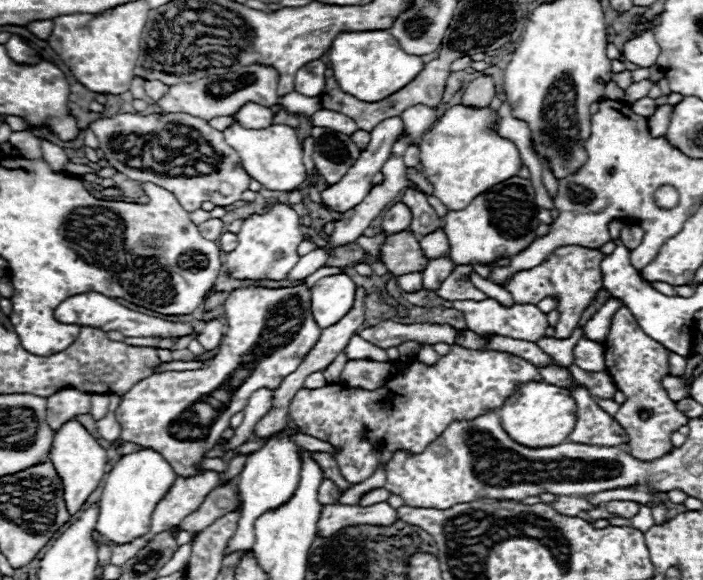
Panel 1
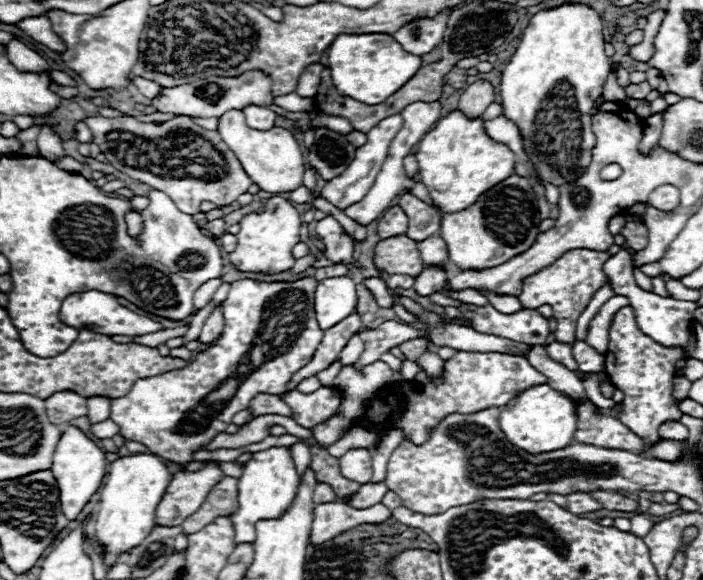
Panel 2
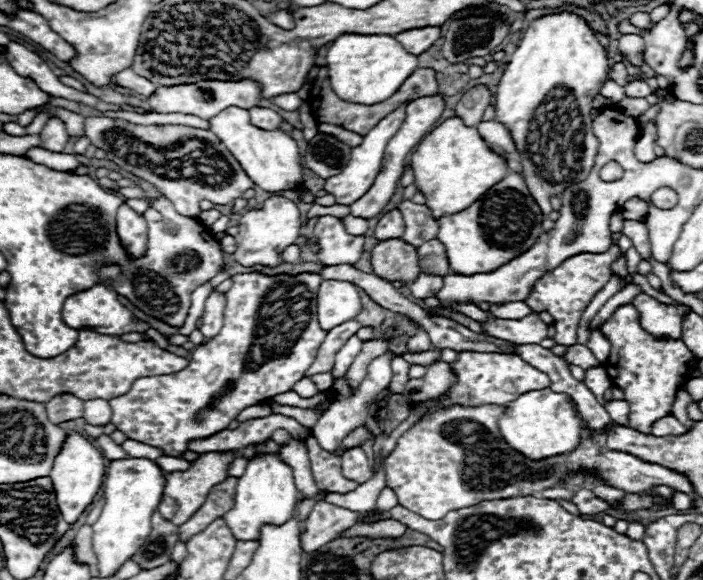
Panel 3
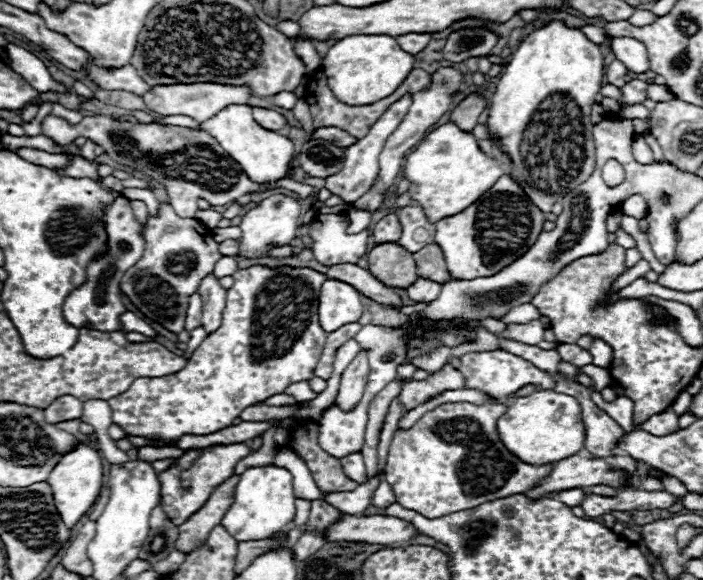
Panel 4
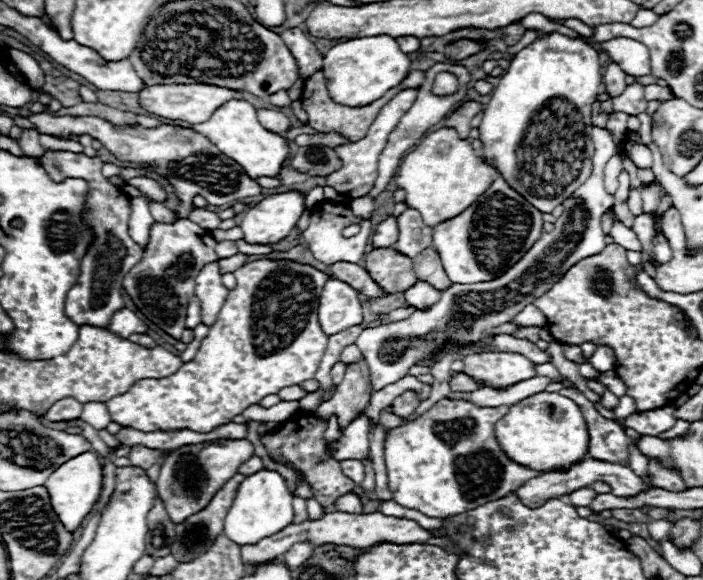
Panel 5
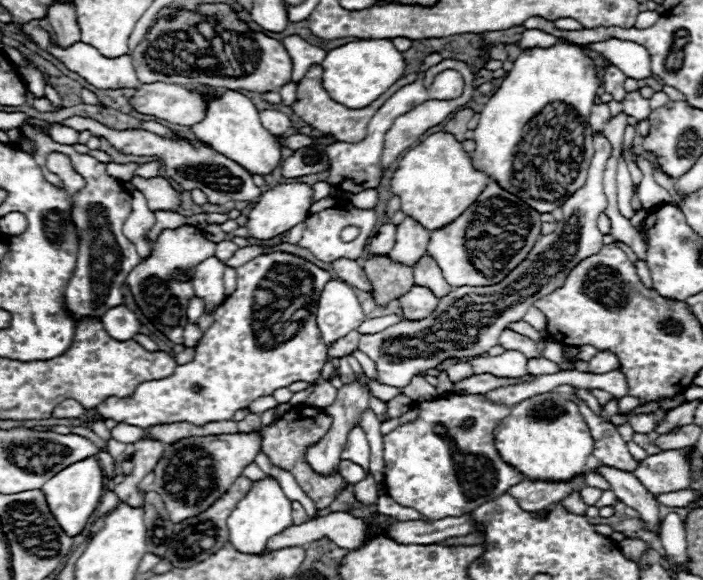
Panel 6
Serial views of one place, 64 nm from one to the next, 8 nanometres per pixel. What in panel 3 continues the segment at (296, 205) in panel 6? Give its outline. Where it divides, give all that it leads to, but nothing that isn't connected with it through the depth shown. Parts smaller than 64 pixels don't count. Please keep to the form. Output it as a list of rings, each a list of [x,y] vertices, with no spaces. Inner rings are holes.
[[[272,196],[268,200],[264,200],[260,210],[250,210],[240,218],[240,232],[234,236],[238,242],[236,252],[232,254],[232,258],[236,262],[240,262],[242,266],[278,266],[282,264],[282,252],[294,244],[298,240],[298,230],[302,226],[300,222],[300,212],[296,208],[296,204],[284,196]]]

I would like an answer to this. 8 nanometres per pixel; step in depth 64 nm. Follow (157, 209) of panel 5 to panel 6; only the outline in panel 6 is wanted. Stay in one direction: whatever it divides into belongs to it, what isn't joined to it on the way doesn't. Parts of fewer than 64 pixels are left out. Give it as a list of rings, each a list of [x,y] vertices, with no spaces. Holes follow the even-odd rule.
[[[156,210],[156,212],[154,212],[154,216],[156,216],[156,223],[154,228],[150,230],[150,240],[156,240],[162,228],[172,228],[172,226],[188,224],[184,216],[168,210]]]

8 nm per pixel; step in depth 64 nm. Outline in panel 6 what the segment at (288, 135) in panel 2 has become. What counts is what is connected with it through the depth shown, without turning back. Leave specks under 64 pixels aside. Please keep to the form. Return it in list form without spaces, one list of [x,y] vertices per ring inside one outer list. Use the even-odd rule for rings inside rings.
[[[222,90],[222,92],[224,92],[224,96],[210,104],[206,118],[200,124],[190,126],[192,132],[202,142],[210,144],[216,152],[232,158],[234,162],[238,162],[240,166],[250,170],[250,174],[264,174],[264,176],[270,174],[282,160],[282,146],[280,146],[278,138],[260,124],[258,110],[254,104],[250,104],[250,100],[246,96],[242,96],[234,90]]]

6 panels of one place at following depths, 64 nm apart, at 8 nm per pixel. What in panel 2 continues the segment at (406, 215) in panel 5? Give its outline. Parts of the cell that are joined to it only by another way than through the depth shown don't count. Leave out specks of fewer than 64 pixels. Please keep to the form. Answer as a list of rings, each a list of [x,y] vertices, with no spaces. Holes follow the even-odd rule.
[[[406,192],[400,198],[400,206],[408,214],[408,230],[406,230],[408,238],[422,242],[440,230],[440,214],[436,212],[434,206],[428,206],[410,192]]]

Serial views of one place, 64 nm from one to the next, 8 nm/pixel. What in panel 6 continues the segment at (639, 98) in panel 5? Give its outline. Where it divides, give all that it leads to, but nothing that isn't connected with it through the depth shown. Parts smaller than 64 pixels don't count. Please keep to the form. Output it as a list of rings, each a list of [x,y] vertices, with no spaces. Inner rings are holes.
[[[634,90],[634,92],[628,92],[622,102],[612,100],[612,102],[608,102],[608,104],[610,104],[610,112],[612,112],[612,114],[624,112],[624,114],[634,116],[634,118],[638,118],[638,120],[644,120],[644,118],[648,118],[648,114],[650,114],[650,104],[648,104],[648,102],[650,102],[650,100],[646,100],[646,98],[640,96],[640,90]]]

